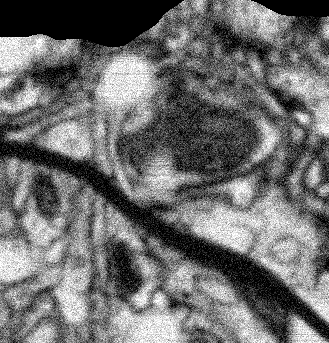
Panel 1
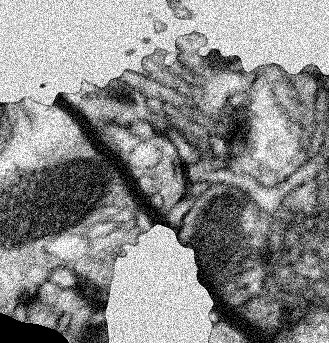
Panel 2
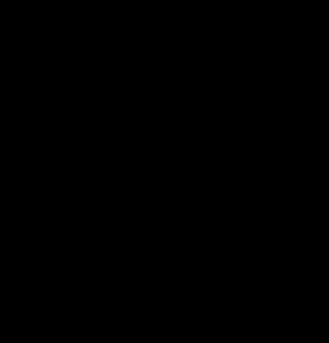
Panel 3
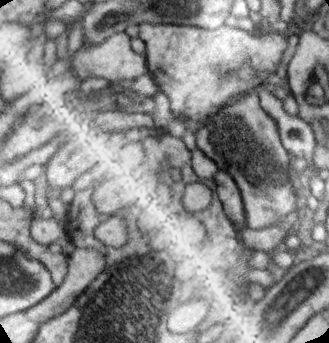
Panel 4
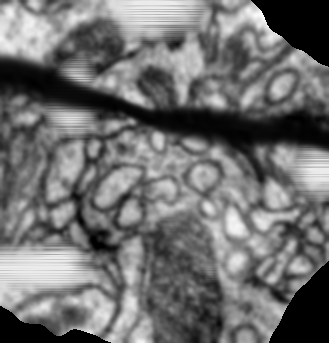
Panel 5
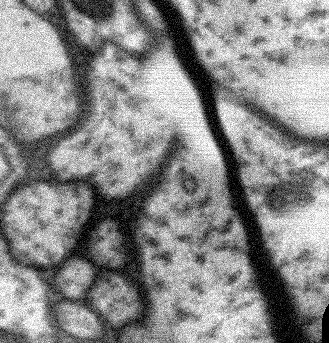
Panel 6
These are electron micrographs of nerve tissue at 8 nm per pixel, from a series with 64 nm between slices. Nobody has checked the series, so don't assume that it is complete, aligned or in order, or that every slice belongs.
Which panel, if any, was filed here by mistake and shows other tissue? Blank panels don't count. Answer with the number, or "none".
6

